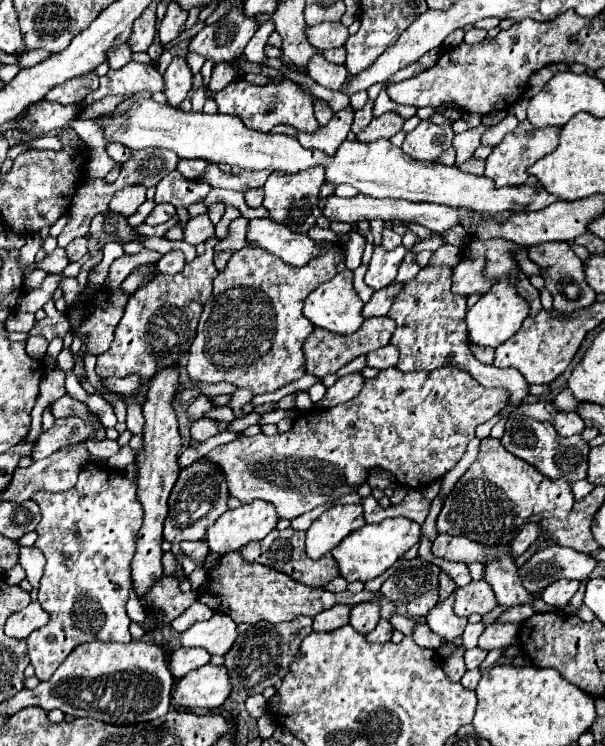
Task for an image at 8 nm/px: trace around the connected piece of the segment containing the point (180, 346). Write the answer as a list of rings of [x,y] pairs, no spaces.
[[[216,236],[209,238],[205,242],[205,254],[197,256],[191,264],[185,264],[183,272],[175,276],[157,274],[149,284],[139,288],[133,298],[129,298],[125,314],[115,328],[111,348],[97,356],[95,372],[101,378],[125,378],[139,374],[141,382],[147,382],[157,372],[177,366],[183,358],[187,358],[205,300],[209,300],[209,292],[213,290],[213,278],[219,274],[213,264],[213,248],[217,243]]]

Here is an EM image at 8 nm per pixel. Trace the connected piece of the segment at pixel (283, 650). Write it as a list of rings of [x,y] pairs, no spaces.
[[[297,616],[295,620],[281,624],[265,624],[263,620],[261,624],[239,624],[239,636],[233,648],[225,654],[225,668],[233,686],[229,698],[243,704],[249,696],[263,694],[265,688],[283,680],[289,674],[289,666],[295,660],[303,638],[311,634],[311,622],[313,620],[309,616]]]

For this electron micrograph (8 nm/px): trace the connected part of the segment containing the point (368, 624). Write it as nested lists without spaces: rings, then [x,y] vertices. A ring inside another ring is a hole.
[[[363,602],[351,608],[351,626],[359,632],[359,634],[369,634],[377,622],[379,622],[379,604],[377,602]]]

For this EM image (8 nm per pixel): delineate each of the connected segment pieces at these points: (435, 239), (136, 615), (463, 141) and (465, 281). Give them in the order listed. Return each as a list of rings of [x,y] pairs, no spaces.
[[[433,232],[432,236],[428,239],[421,240],[415,244],[410,251],[413,253],[419,253],[423,250],[436,251],[438,248],[445,244],[442,234]]]
[[[133,586],[129,591],[129,599],[126,604],[126,609],[129,618],[131,618],[131,621],[138,623],[144,629],[146,614],[140,604],[139,598],[137,597]]]
[[[479,126],[479,128],[469,128],[461,134],[454,134],[453,136],[453,148],[457,150],[457,166],[461,166],[463,162],[467,162],[473,152],[479,148],[479,138],[481,134],[487,130],[487,126]]]
[[[463,258],[461,264],[453,270],[453,292],[471,296],[471,294],[485,294],[491,288],[491,280],[485,280],[483,274],[483,260],[467,260]]]

